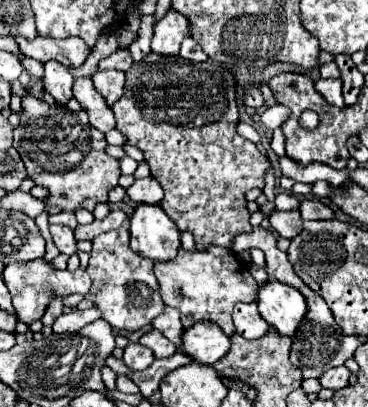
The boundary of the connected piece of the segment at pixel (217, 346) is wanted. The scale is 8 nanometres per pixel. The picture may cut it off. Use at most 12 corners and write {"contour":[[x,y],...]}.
{"contour":[[212,322],[184,330],[182,352],[214,364],[230,350],[230,338]]}

